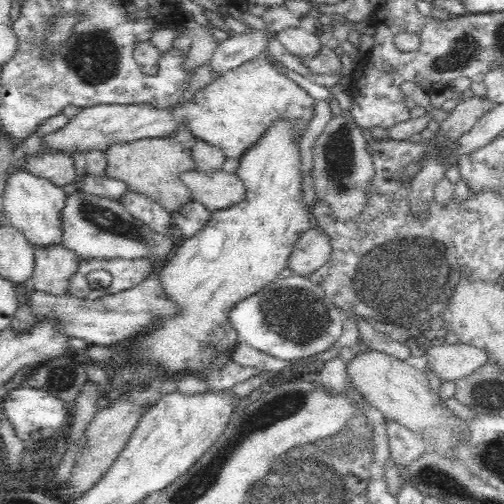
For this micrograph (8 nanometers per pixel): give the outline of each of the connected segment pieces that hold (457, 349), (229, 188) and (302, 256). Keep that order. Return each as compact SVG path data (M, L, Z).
M444 342L427 348L423 358L426 358L424 367L434 372L440 380L456 382L486 364L488 355L485 350L471 344Z
M197 168L188 170L182 172L180 179L189 188L192 199L210 212L240 204L246 196L244 184L235 174L229 174L223 168L212 174Z
M311 227L294 244L286 266L292 270L292 274L309 277L317 268L328 262L332 250L328 234Z

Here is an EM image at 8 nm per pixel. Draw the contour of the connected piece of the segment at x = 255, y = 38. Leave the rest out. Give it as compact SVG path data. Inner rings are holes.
M251 28L249 33L238 33L220 42L209 60L215 79L220 73L239 67L252 58L263 56L268 41L262 31Z

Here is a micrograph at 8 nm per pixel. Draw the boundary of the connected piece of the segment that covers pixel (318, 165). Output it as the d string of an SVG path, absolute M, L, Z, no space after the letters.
M342 112L328 120L324 132L314 142L312 173L317 202L326 202L339 222L350 222L360 216L368 202L375 169L367 141L350 112L347 115Z

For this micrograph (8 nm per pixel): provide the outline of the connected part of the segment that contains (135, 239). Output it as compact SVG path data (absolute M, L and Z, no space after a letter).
M76 191L66 198L62 224L62 245L81 259L148 259L152 263L162 264L175 250L172 236L152 231L147 224L133 218L118 202L86 192Z

